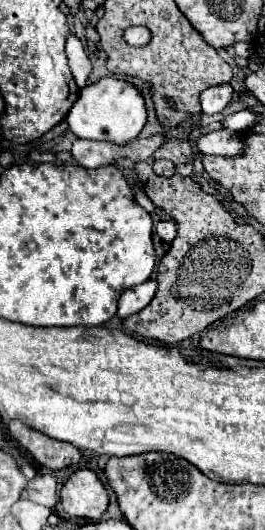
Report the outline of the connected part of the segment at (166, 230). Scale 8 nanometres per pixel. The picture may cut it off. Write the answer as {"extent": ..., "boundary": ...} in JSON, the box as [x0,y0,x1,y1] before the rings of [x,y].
{"extent":[157,221,177,243],"boundary":[[[159,221],[157,225],[157,235],[165,241],[165,243],[171,243],[177,235],[177,227],[173,221]]]}

